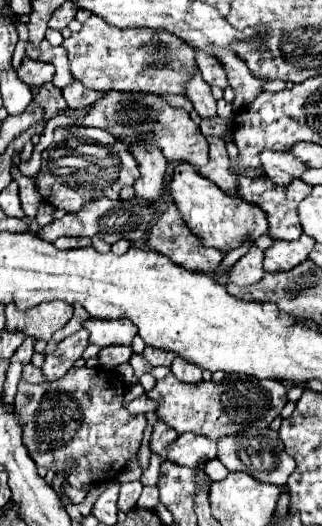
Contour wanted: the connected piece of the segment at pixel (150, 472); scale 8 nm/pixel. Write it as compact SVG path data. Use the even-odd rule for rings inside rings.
M151 454L149 466L143 470L143 476L141 476L141 484L143 486L155 486L157 484L159 466L161 466L161 458L157 458L157 454Z

